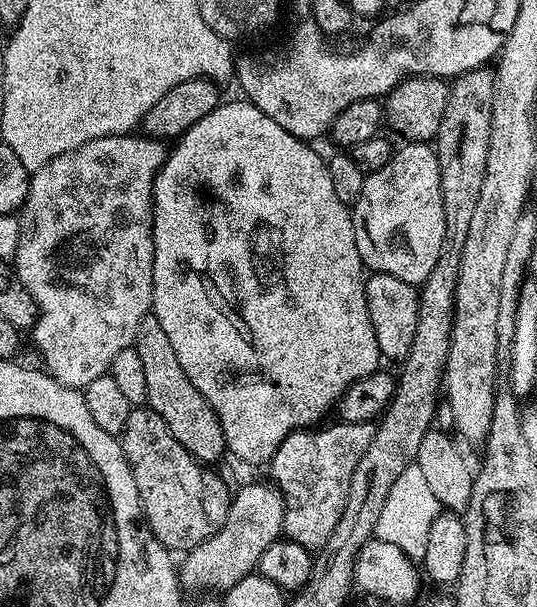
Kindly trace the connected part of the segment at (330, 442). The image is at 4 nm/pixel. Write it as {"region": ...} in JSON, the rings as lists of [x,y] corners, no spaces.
{"region":[[[333,421],[330,427],[325,426],[293,431],[278,445],[267,464],[268,478],[285,496],[284,538],[303,545],[310,553],[324,547],[335,525],[339,525],[351,473],[355,473],[359,457],[363,457],[367,445],[371,445],[374,428],[372,422]]]}

